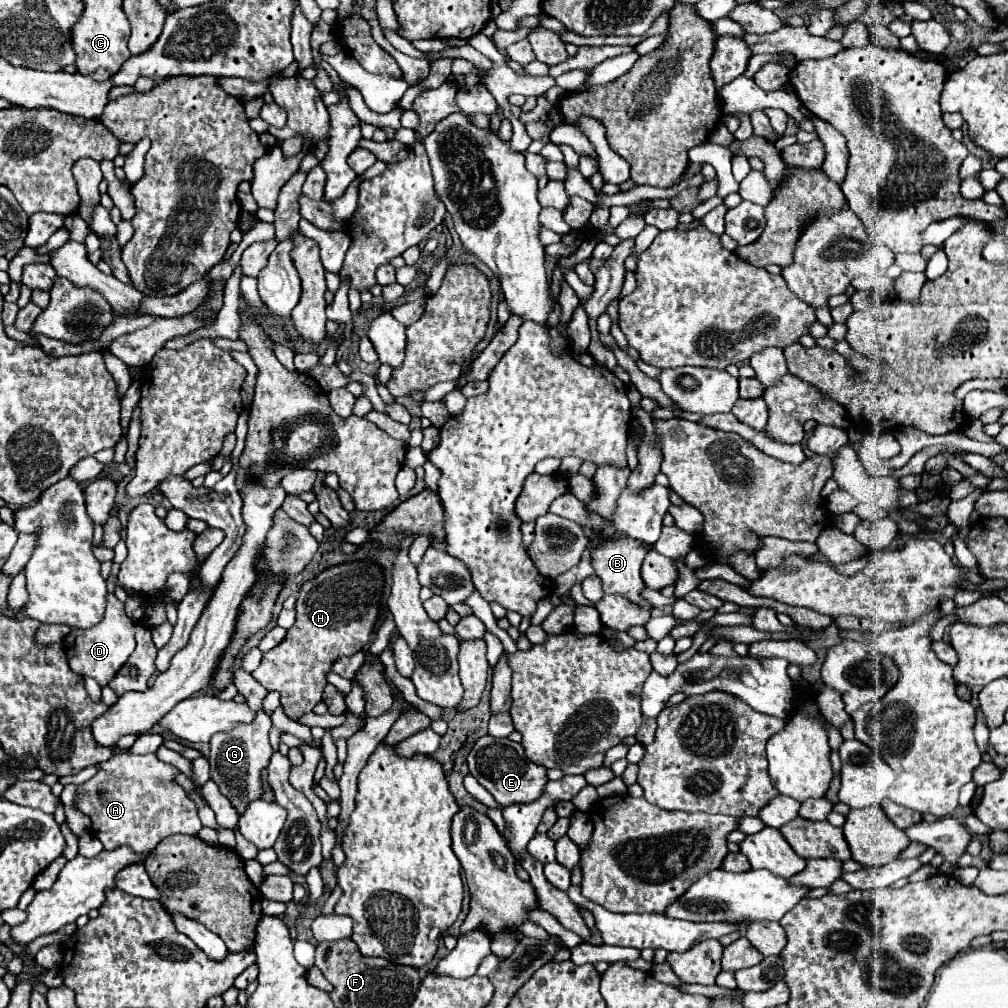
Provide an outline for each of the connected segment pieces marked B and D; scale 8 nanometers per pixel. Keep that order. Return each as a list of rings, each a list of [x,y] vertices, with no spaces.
[[[610,539],[610,541],[604,541],[600,547],[594,549],[592,553],[592,567],[596,571],[596,575],[602,579],[604,583],[604,593],[610,593],[610,595],[622,595],[624,599],[628,599],[630,603],[638,605],[638,607],[644,607],[648,611],[654,609],[652,603],[648,603],[644,597],[642,597],[642,591],[646,589],[644,585],[644,579],[640,575],[640,565],[642,565],[642,559],[646,557],[646,549],[642,547],[640,541],[636,539]]]
[[[108,593],[108,605],[106,605],[106,615],[102,623],[86,631],[70,631],[70,635],[64,639],[64,651],[66,651],[70,669],[76,671],[78,675],[94,677],[100,687],[106,687],[110,679],[114,679],[114,675],[128,661],[134,649],[136,649],[134,623],[126,617],[124,603],[120,603],[114,597],[114,593]]]

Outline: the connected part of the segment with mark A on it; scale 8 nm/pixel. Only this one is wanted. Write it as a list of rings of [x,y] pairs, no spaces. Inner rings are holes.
[[[114,753],[112,759],[96,767],[98,773],[76,787],[74,807],[90,817],[91,831],[95,831],[104,849],[130,845],[138,853],[148,853],[170,835],[198,835],[202,829],[196,803],[176,783],[180,771],[174,765],[162,763],[156,753]]]

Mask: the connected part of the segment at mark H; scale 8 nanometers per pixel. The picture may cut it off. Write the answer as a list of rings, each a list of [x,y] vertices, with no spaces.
[[[366,561],[326,569],[302,585],[296,601],[296,625],[288,629],[286,639],[276,649],[264,653],[260,667],[254,671],[258,683],[280,693],[284,713],[290,719],[310,713],[322,701],[322,691],[328,683],[326,673],[336,659],[362,651],[370,641],[384,597],[382,587],[382,569]]]

